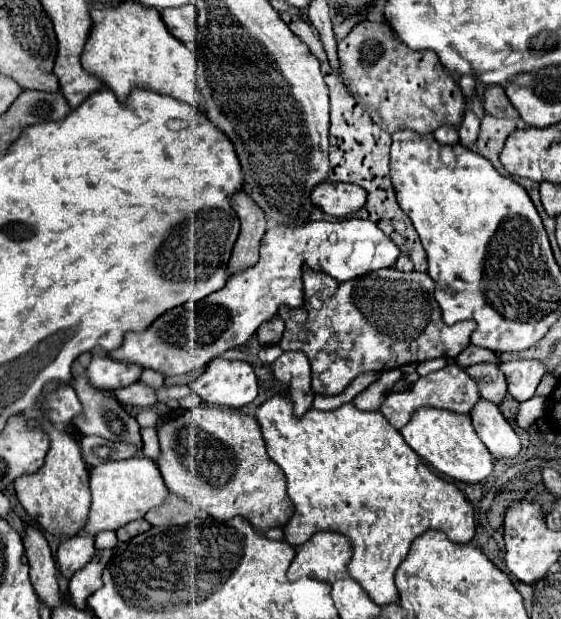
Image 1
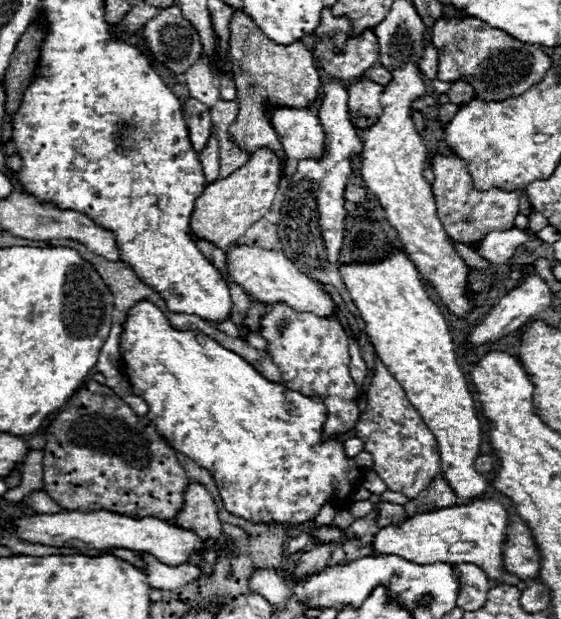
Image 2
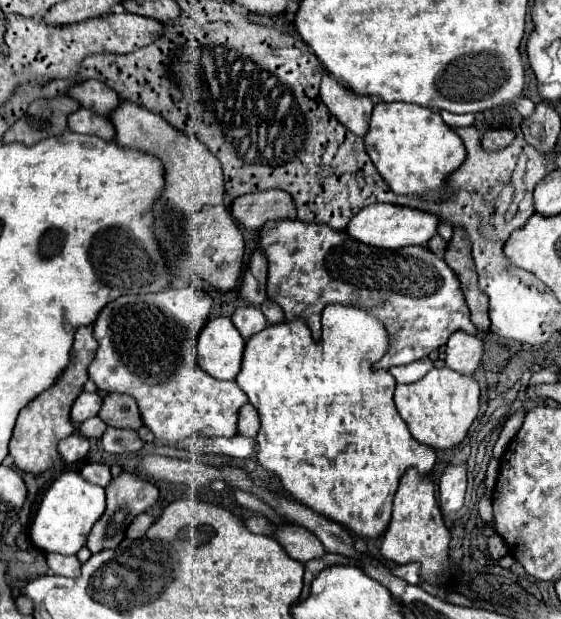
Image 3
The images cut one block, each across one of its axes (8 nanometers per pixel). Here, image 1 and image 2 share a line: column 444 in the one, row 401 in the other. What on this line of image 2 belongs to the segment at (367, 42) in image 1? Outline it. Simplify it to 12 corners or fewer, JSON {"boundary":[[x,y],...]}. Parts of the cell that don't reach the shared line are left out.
{"boundary":[[88,378],[46,428],[44,492],[66,510],[174,520],[190,484],[150,422]]}

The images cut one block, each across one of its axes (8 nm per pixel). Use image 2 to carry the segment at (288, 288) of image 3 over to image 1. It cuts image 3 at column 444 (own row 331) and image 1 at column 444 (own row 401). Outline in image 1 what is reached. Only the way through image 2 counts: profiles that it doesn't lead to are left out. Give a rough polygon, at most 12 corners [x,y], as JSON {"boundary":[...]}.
{"boundary":[[302,268],[304,306],[280,314],[312,390],[340,394],[470,346],[442,322],[424,272],[348,282]]}

